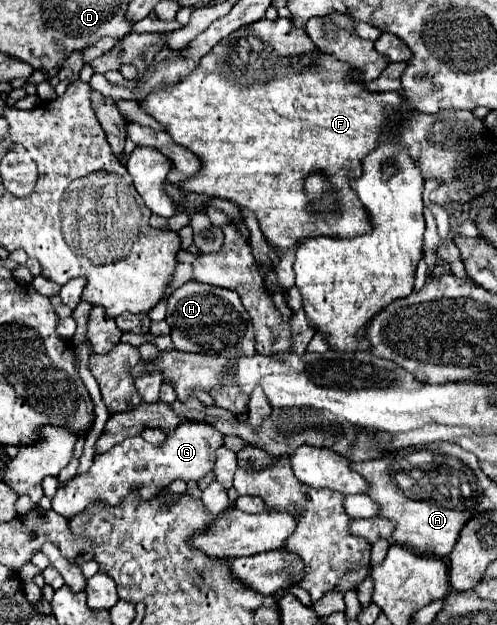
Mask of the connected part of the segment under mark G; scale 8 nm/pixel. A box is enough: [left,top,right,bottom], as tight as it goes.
[52,421,222,519]

